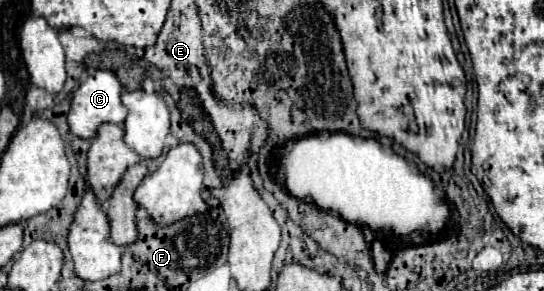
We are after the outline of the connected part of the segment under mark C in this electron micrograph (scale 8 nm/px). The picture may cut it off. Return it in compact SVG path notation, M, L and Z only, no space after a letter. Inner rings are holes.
M96 70L92 72L80 86L78 90L74 92L72 96L72 102L70 102L70 112L68 112L68 126L70 126L70 132L78 138L94 138L96 134L96 128L102 124L102 122L114 122L114 124L120 124L124 122L126 118L126 108L120 100L122 96L122 86L116 78L114 72L110 70Z

